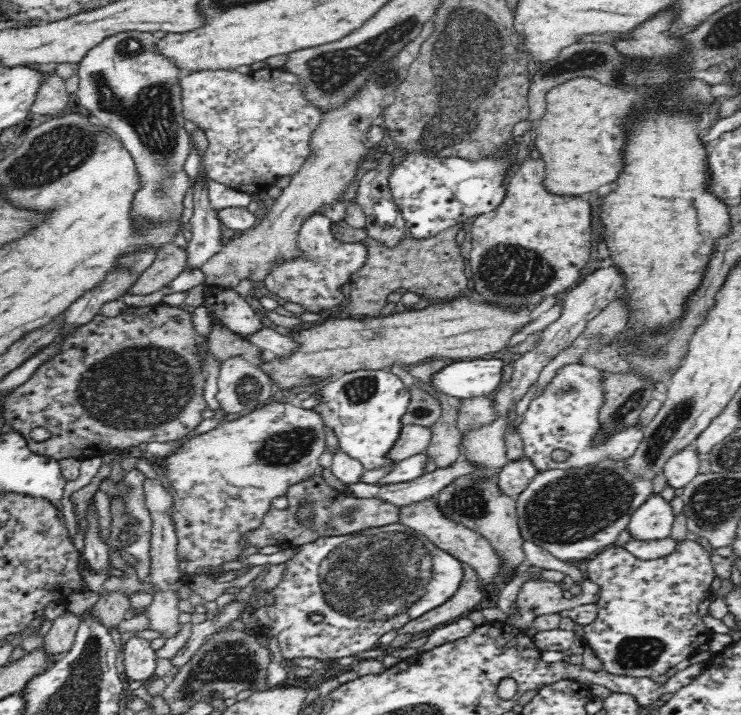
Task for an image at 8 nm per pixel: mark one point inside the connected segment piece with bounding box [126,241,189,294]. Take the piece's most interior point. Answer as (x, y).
(172, 259)

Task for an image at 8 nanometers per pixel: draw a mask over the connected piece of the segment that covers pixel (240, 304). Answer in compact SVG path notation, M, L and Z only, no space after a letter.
M204 286L201 305L207 308L212 321L242 336L254 334L262 326L258 317L260 310L252 309L234 287Z

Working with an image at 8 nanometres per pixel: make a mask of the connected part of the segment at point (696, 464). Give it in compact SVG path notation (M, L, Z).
M694 443L671 454L662 468L667 484L675 488L688 485L698 475L701 459Z

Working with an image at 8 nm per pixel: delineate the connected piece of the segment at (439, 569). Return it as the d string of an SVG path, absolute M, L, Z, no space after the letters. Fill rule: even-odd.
M400 522L392 523L383 527L367 528L364 531L358 531L349 535L342 536L324 536L318 535L313 541L308 544L303 544L293 554L292 558L286 560L283 563L283 573L281 574L278 584L268 592L272 596L272 602L270 604L258 603L258 608L253 609L256 615L256 620L260 629L257 634L262 634L266 638L274 638L278 648L280 648L281 658L318 658L321 661L338 660L344 658L344 656L358 656L362 652L370 649L375 649L380 645L378 639L386 632L390 630L396 630L396 628L402 628L406 623L411 620L417 619L419 616L425 615L426 612L438 608L441 604L444 604L447 600L452 598L452 595L460 588L463 579L463 564L456 560L450 553L444 552L442 549L434 546L421 532L408 528L402 525ZM310 612L322 612L325 614L325 620L319 624L313 624L308 621L308 614Z

